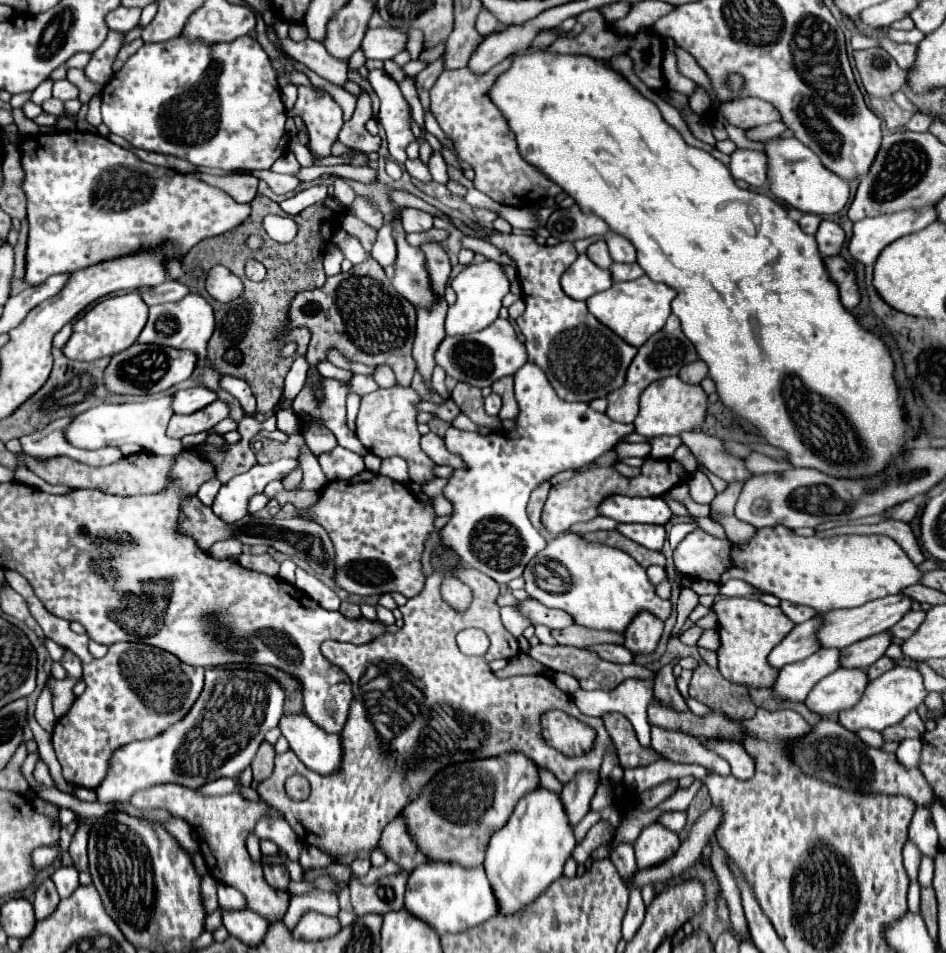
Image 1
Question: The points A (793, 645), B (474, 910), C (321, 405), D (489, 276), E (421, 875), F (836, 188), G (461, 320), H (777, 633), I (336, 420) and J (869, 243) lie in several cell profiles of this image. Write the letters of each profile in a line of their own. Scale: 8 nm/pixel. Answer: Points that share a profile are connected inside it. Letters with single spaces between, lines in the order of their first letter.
A
B E
C I
D G
F
H
J

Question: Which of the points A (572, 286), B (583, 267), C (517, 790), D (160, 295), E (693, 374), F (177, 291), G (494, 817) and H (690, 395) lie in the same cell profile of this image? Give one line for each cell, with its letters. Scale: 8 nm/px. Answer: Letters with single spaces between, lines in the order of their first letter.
A B
C G
D F
E
H

